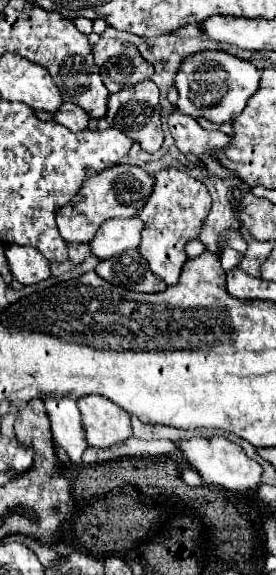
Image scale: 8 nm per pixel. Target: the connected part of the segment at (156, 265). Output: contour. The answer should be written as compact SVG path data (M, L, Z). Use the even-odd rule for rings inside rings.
M166 168L154 178L156 178L154 194L148 198L144 210L138 214L146 222L146 230L142 232L142 244L138 250L148 260L152 272L170 286L178 282L182 264L186 262L184 244L200 234L202 220L206 218L212 200L208 188L200 180L188 176L182 170Z

